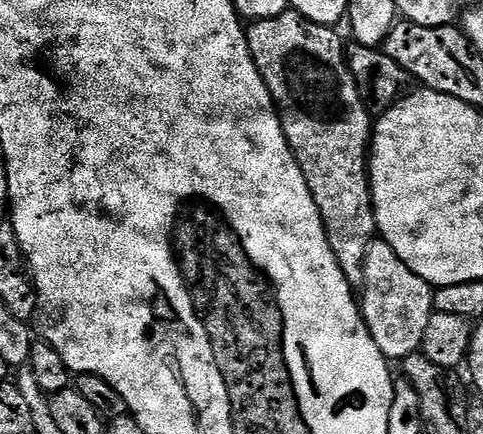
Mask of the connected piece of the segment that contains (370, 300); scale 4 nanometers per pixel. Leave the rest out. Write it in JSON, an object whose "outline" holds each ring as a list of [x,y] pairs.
{"outline":[[[380,236],[373,239],[363,264],[359,305],[363,320],[371,332],[371,340],[379,344],[379,352],[383,352],[387,360],[400,360],[420,351],[427,324],[435,313],[434,293],[434,287],[415,276],[415,272],[411,272],[411,268],[395,256],[395,248],[391,248],[391,244],[384,242]]]}

